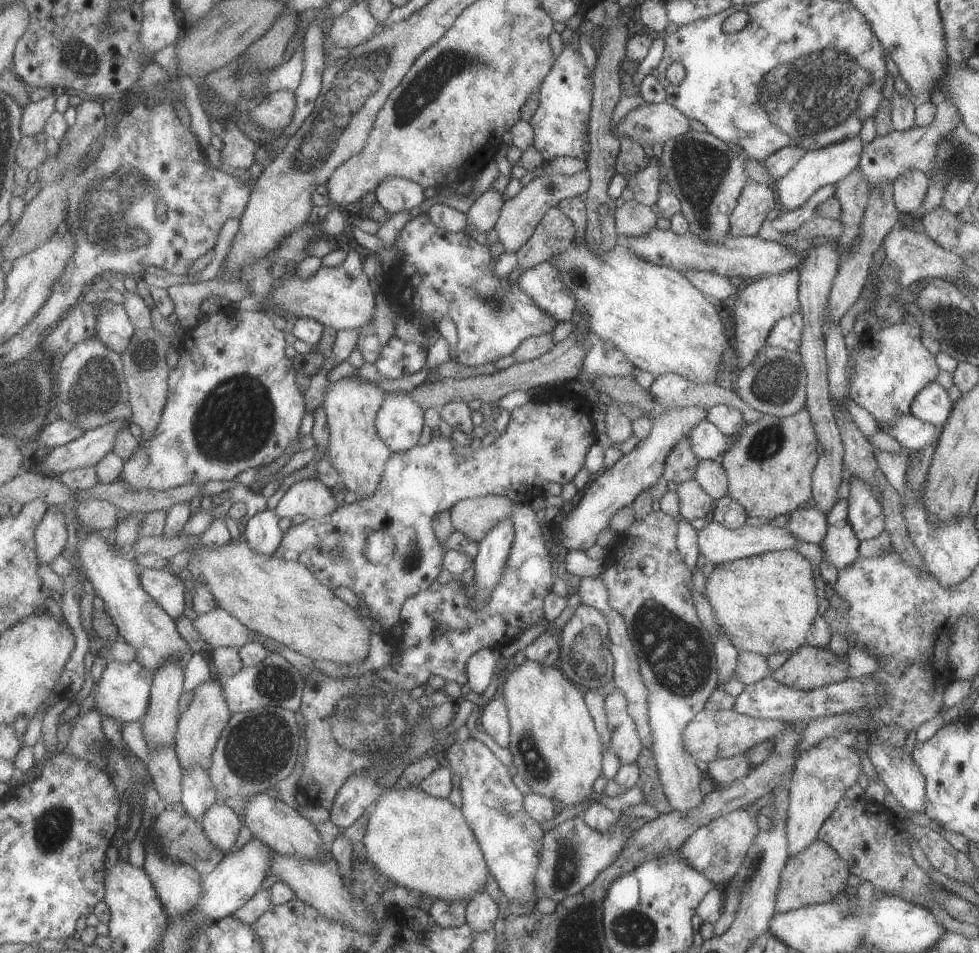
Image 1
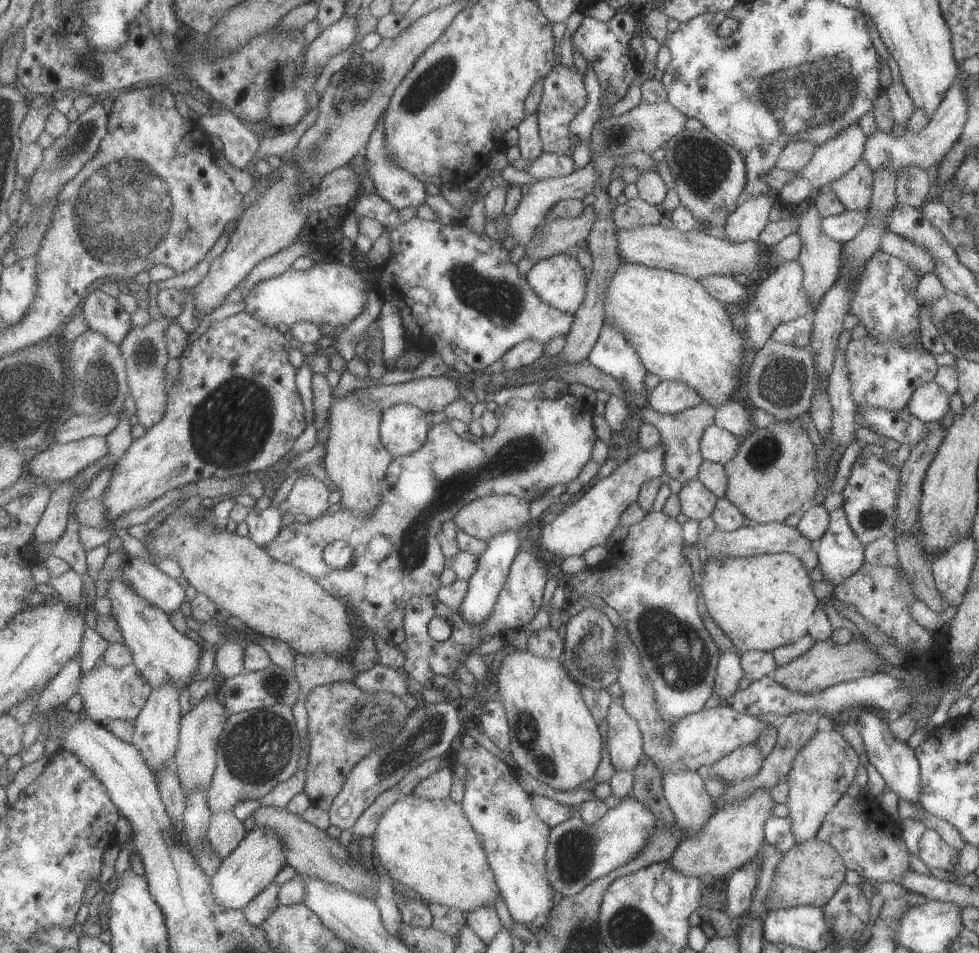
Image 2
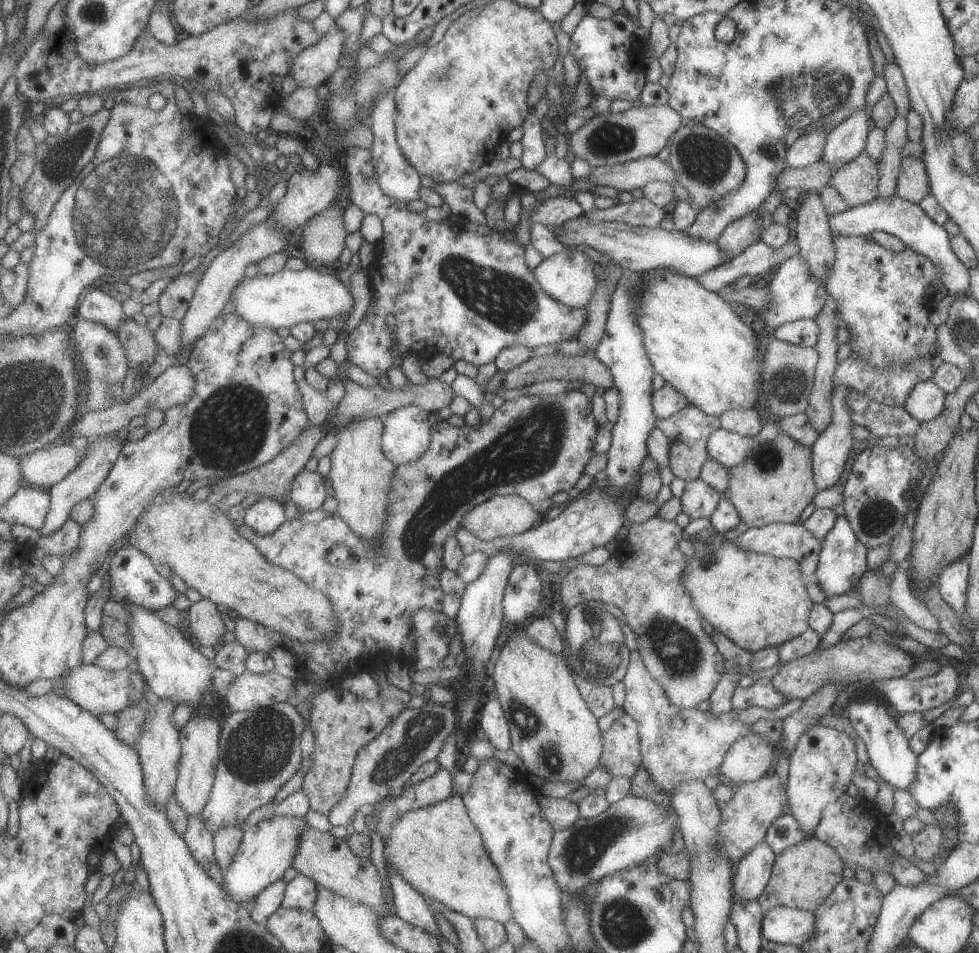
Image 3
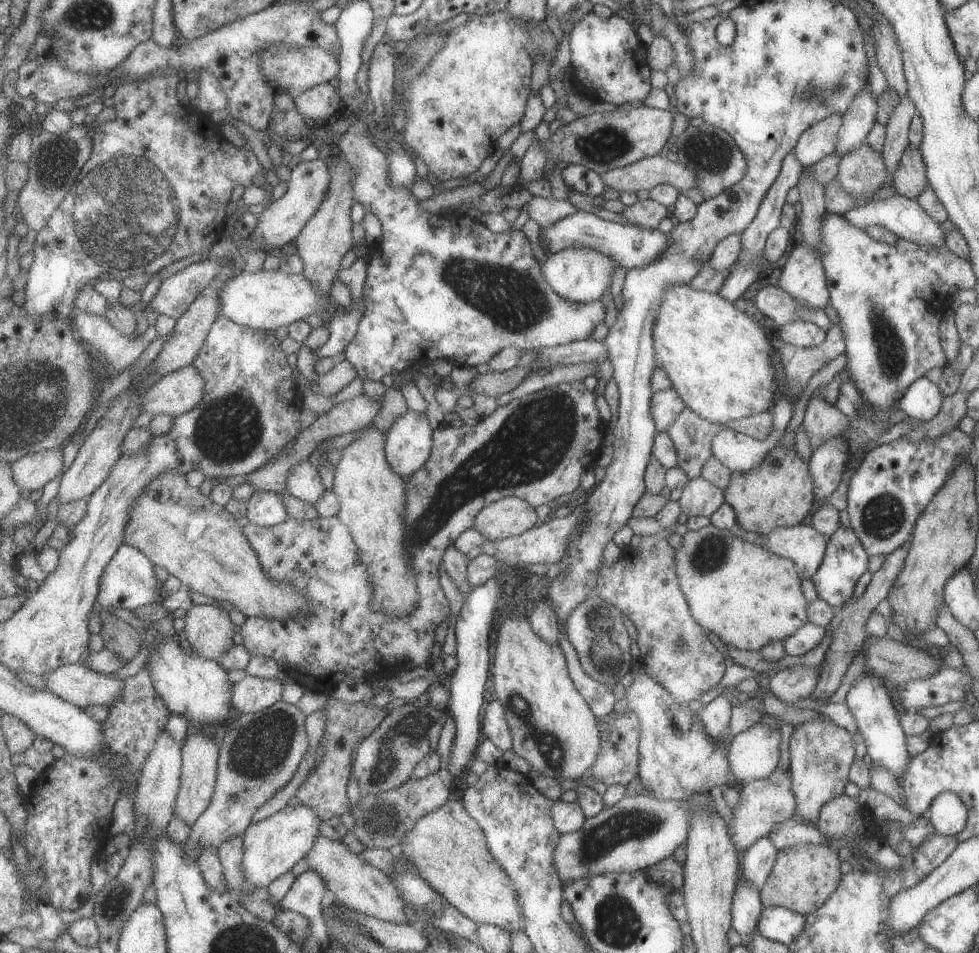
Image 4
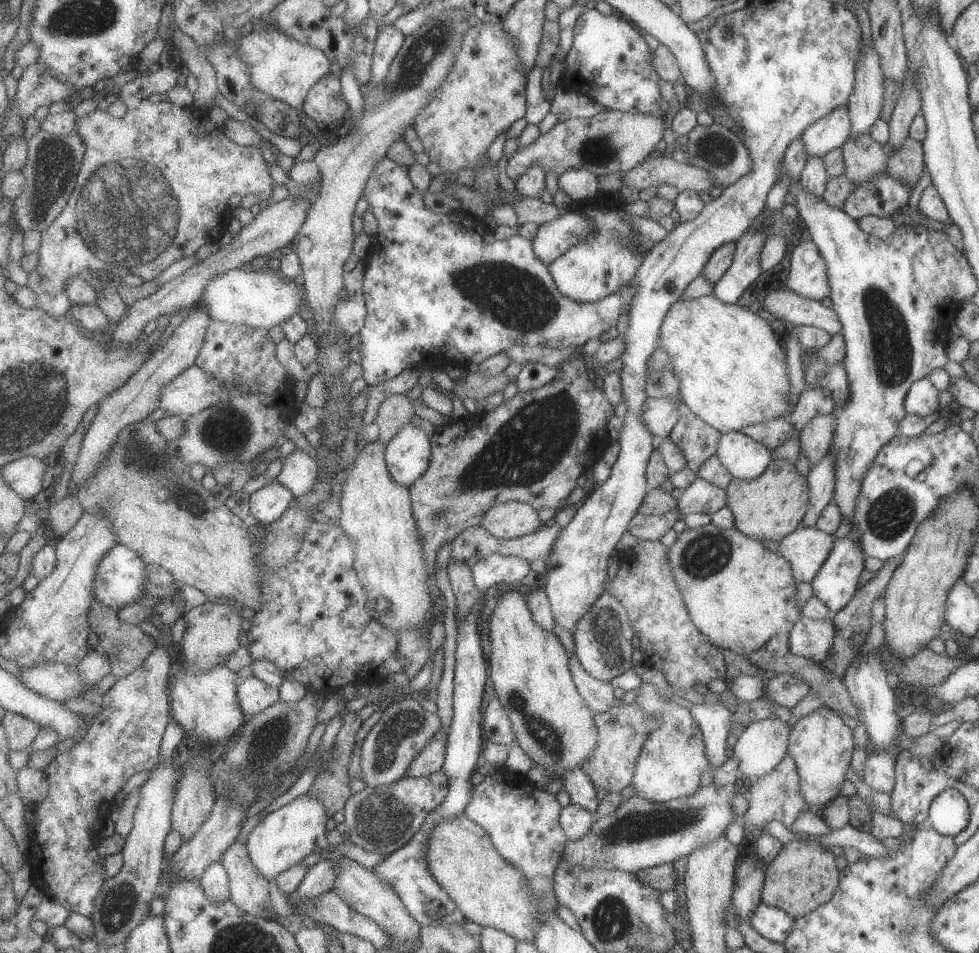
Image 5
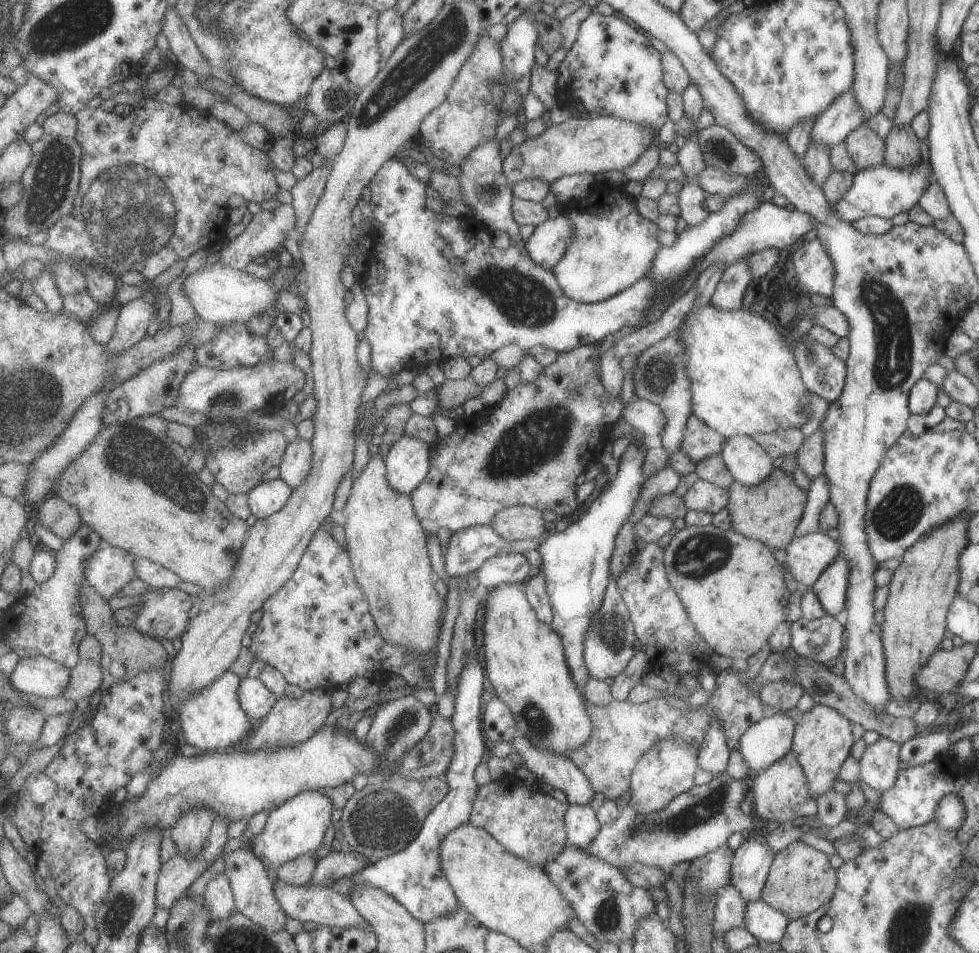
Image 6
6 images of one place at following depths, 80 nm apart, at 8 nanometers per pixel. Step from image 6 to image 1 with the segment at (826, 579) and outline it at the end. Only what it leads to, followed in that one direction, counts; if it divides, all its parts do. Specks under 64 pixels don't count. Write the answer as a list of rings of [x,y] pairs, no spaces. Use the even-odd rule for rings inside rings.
[[[840,500],[824,514],[826,533],[818,544],[822,550],[822,560],[834,566],[836,570],[853,565],[860,556],[857,552],[859,539],[847,522],[847,501]]]

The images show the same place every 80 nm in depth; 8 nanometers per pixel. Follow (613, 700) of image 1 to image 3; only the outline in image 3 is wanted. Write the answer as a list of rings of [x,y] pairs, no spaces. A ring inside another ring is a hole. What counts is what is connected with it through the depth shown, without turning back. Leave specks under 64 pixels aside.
[[[627,713],[601,732],[602,753],[598,762],[609,776],[630,779],[639,770],[640,742],[637,723]]]

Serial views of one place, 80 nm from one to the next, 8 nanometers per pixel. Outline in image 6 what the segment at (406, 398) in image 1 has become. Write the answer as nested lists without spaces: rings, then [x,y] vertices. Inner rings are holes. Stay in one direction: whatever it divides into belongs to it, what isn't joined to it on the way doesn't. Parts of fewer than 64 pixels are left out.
[[[403,436],[386,456],[389,484],[401,494],[411,495],[430,474],[431,446],[419,439]]]

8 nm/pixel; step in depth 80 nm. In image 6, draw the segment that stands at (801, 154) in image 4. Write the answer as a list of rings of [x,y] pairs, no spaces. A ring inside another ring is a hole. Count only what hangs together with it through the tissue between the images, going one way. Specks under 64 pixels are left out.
[[[852,86],[837,95],[814,120],[811,143],[839,144],[854,128],[864,122],[864,112],[857,104]]]

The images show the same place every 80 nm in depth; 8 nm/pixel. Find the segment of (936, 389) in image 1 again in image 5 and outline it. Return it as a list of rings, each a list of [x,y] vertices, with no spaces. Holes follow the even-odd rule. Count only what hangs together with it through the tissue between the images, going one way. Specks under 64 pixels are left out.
[[[922,377],[911,383],[906,392],[903,406],[907,414],[924,417],[934,410],[939,410],[939,393],[927,377]]]

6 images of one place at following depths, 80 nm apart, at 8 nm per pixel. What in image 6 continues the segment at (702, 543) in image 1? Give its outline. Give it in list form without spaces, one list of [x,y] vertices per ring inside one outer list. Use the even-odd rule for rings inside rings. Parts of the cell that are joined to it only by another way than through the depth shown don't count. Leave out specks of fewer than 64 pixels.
[[[820,530],[804,537],[792,537],[784,551],[792,577],[809,588],[839,555],[839,542]]]

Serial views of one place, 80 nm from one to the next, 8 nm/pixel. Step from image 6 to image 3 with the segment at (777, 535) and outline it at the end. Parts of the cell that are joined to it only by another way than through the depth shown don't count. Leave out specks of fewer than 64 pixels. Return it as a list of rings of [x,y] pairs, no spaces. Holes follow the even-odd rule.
[[[782,432],[769,444],[754,447],[740,465],[728,468],[728,485],[722,492],[748,528],[771,523],[796,523],[799,514],[816,494],[812,477],[811,451]]]

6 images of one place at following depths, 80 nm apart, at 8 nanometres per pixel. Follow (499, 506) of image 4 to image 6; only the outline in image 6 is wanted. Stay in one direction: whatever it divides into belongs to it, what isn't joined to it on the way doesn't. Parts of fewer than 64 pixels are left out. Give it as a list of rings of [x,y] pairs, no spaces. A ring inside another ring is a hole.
[[[517,505],[503,509],[495,517],[491,526],[510,541],[524,541],[539,538],[545,530],[541,511],[529,505]]]

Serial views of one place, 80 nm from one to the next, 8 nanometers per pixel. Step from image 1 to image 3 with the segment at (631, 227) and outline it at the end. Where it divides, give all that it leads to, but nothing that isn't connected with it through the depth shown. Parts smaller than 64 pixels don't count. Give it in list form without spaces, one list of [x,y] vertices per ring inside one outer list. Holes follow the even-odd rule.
[[[645,197],[632,199],[628,203],[618,202],[610,209],[597,209],[584,213],[592,221],[615,221],[632,227],[659,227],[659,222],[667,216],[668,210],[655,206]]]

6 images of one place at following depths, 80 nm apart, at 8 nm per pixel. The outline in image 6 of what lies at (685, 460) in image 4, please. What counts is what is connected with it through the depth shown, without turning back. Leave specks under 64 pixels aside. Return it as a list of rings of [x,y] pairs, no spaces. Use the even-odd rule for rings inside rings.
[[[689,415],[683,433],[681,450],[694,462],[720,454],[724,438],[703,424],[695,415]]]

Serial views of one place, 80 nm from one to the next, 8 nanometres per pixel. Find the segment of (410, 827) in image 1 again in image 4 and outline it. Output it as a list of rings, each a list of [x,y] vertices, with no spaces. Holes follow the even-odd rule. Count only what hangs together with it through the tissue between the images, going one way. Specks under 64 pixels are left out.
[[[461,796],[452,798],[440,809],[419,820],[398,852],[409,859],[418,873],[465,916],[479,924],[497,925],[511,933],[526,929],[518,890],[502,864],[494,857],[486,832],[479,821],[467,812]]]

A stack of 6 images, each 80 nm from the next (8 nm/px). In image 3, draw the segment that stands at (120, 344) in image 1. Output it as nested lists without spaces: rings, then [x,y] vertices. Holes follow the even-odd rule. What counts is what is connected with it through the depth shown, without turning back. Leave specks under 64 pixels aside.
[[[97,286],[89,288],[85,292],[77,313],[78,316],[97,321],[117,332],[127,318],[123,312],[123,304],[111,295],[105,294]]]

